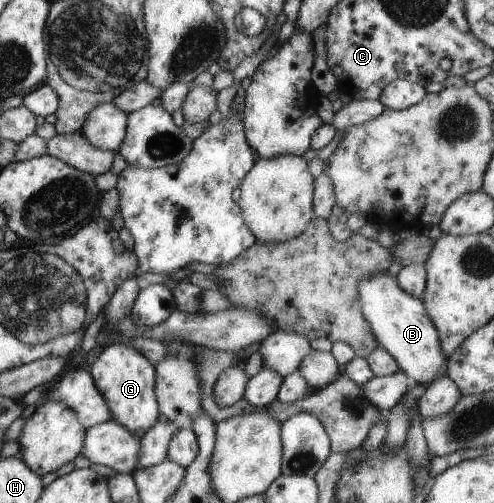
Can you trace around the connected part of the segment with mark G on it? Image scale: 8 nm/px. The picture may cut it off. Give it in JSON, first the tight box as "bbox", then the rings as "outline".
{"bbox":[91,342,160,438],"outline":[[[117,342],[106,345],[91,366],[91,376],[117,424],[125,426],[129,432],[137,434],[139,438],[143,438],[157,424],[160,408],[155,392],[155,365],[131,344]]]}

